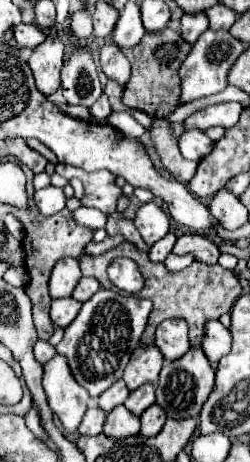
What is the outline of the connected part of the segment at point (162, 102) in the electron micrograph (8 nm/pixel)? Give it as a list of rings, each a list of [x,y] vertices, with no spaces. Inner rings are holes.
[[[165,28],[161,32],[147,32],[137,48],[121,48],[121,52],[131,62],[131,80],[123,90],[123,104],[129,108],[143,110],[153,118],[166,118],[175,110],[177,98],[181,94],[179,86],[179,66],[187,58],[191,44],[181,38],[179,32]]]

